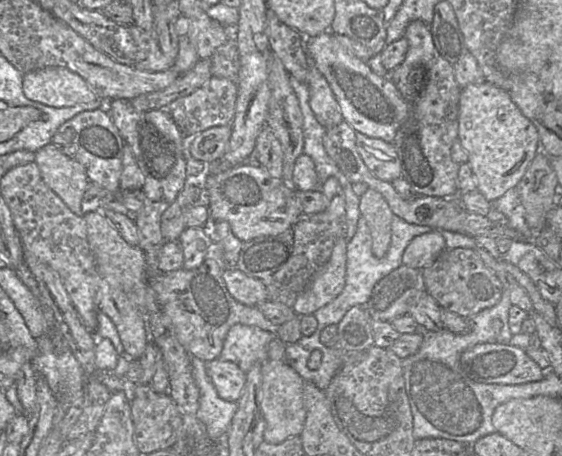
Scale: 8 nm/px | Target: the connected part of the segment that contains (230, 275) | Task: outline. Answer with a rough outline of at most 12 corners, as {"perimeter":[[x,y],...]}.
{"perimeter":[[224,266],[231,296],[254,307],[268,300],[263,282]]}

